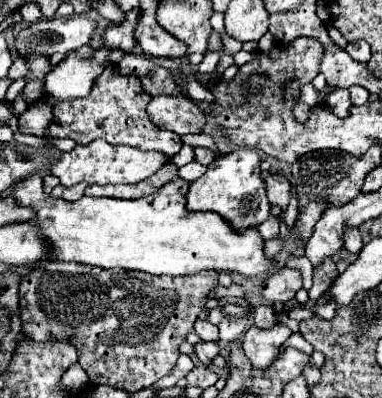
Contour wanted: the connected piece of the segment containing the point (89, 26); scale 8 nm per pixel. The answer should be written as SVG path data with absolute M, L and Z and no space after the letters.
M56 16L52 20L38 20L16 36L18 54L20 56L24 52L42 52L48 56L54 52L68 54L80 46L90 44L94 30L96 22L82 16L70 18Z

